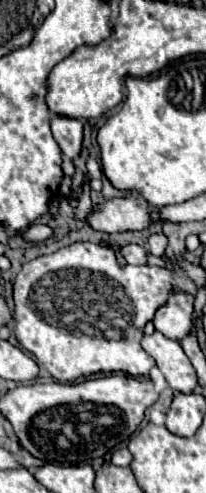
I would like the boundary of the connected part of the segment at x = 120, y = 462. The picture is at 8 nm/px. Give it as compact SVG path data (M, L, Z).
M116 448L112 451L111 463L115 466L129 466L131 464L131 452L127 448Z

